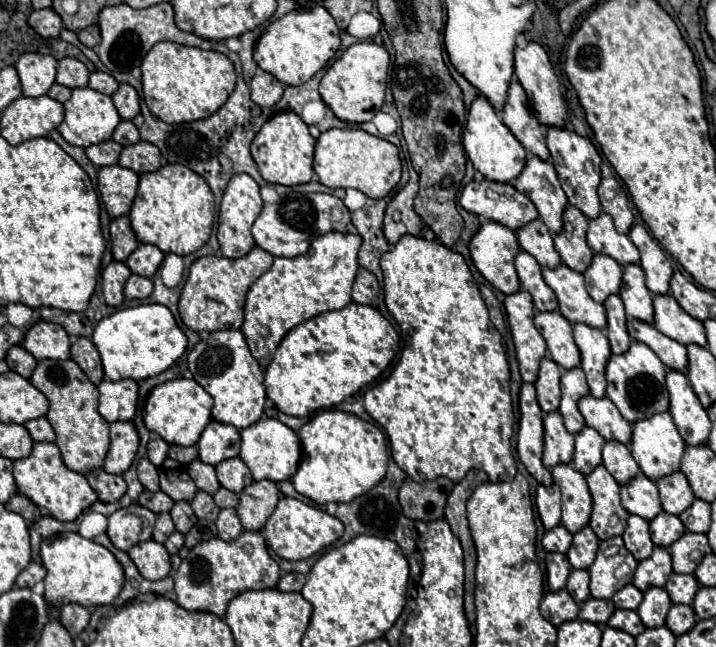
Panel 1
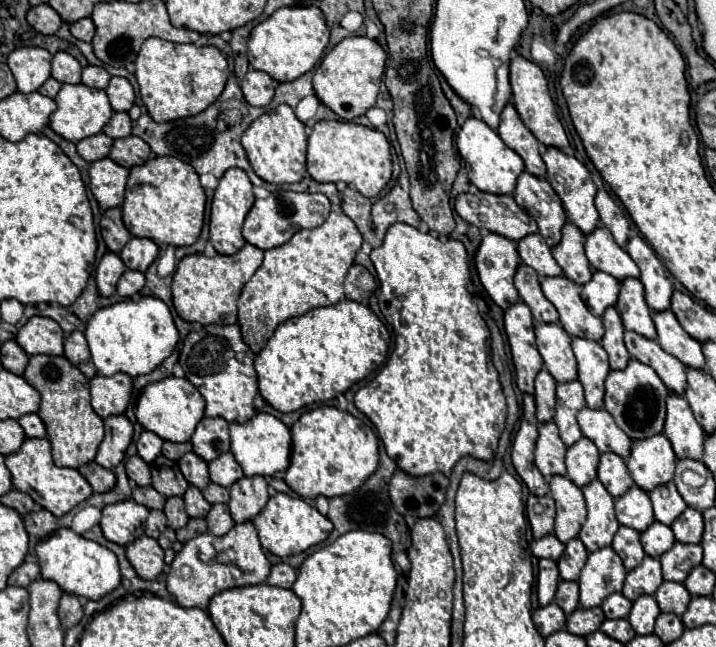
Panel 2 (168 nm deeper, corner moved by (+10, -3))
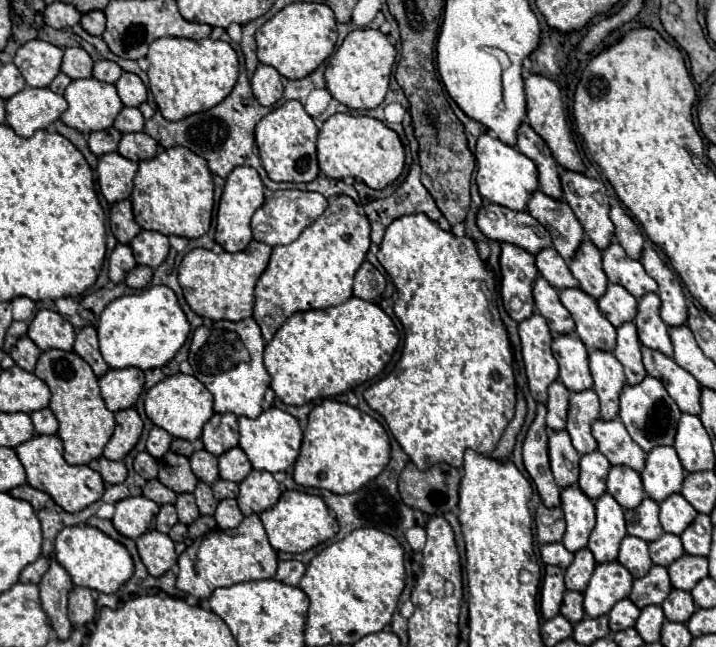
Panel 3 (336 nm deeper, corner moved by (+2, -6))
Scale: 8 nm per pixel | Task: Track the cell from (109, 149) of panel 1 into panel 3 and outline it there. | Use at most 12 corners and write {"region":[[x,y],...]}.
{"region":[[115,127],[89,133],[89,147],[99,157],[117,149]]}

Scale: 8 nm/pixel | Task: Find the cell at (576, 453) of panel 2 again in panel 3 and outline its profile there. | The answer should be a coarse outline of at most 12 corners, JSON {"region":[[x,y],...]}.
{"region":[[599,451],[581,457],[579,487],[591,499],[607,489],[611,463]]}

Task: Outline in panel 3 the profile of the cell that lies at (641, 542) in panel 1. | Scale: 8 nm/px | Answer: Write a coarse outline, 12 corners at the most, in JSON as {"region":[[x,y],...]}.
{"region":[[627,535],[617,561],[635,579],[653,567],[647,541]]}

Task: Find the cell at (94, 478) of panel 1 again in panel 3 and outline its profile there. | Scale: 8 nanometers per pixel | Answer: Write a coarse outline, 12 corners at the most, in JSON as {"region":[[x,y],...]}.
{"region":[[93,459],[89,467],[101,473],[105,483],[125,481],[123,461]]}

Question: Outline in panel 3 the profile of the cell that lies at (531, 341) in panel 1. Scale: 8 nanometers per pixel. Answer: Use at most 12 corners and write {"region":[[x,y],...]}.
{"region":[[539,313],[519,323],[529,391],[547,403],[559,377],[553,337]]}

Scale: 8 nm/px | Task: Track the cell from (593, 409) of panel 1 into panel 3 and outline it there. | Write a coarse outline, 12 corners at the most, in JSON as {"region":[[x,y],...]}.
{"region":[[621,419],[593,423],[599,451],[611,465],[643,471],[645,453]]}

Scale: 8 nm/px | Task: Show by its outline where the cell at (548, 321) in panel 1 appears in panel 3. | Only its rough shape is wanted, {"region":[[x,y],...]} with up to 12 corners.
{"region":[[555,335],[553,355],[569,391],[593,387],[587,347],[571,335]]}

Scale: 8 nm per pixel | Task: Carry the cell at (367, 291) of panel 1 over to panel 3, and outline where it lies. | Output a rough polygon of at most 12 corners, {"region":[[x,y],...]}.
{"region":[[369,261],[355,273],[353,295],[377,301],[385,277]]}

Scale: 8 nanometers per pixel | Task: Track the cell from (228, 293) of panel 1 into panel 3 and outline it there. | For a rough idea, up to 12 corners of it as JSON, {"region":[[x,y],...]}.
{"region":[[271,247],[189,251],[179,283],[213,321],[253,315],[255,283]]}

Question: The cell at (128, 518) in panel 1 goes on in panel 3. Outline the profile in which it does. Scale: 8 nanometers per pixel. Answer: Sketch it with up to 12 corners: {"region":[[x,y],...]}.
{"region":[[147,497],[121,499],[115,529],[131,539],[149,531],[159,505]]}

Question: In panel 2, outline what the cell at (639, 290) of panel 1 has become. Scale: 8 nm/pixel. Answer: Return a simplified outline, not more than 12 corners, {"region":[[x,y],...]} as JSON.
{"region":[[637,278],[621,280],[615,308],[625,330],[657,334]]}

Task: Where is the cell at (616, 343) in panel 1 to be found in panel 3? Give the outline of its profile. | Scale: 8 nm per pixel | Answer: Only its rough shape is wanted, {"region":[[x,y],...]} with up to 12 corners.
{"region":[[633,323],[617,329],[613,355],[629,385],[645,379],[641,343]]}

